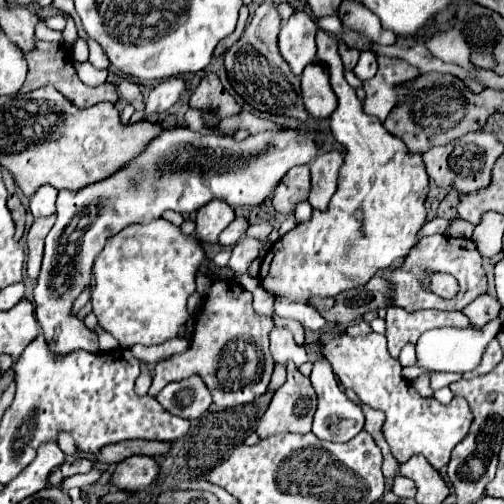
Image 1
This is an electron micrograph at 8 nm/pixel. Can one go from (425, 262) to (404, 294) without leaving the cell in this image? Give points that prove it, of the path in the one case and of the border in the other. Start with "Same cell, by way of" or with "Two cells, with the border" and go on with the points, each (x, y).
Same cell, by way of (410, 277)

